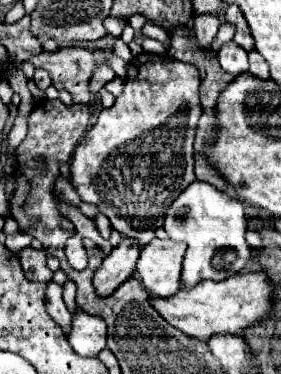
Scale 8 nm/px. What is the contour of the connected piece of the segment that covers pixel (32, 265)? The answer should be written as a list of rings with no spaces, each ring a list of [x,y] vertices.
[[[23,248],[19,252],[19,260],[23,266],[23,272],[29,280],[35,282],[49,282],[53,272],[47,268],[45,264],[45,252],[43,250],[35,250],[35,248]]]

